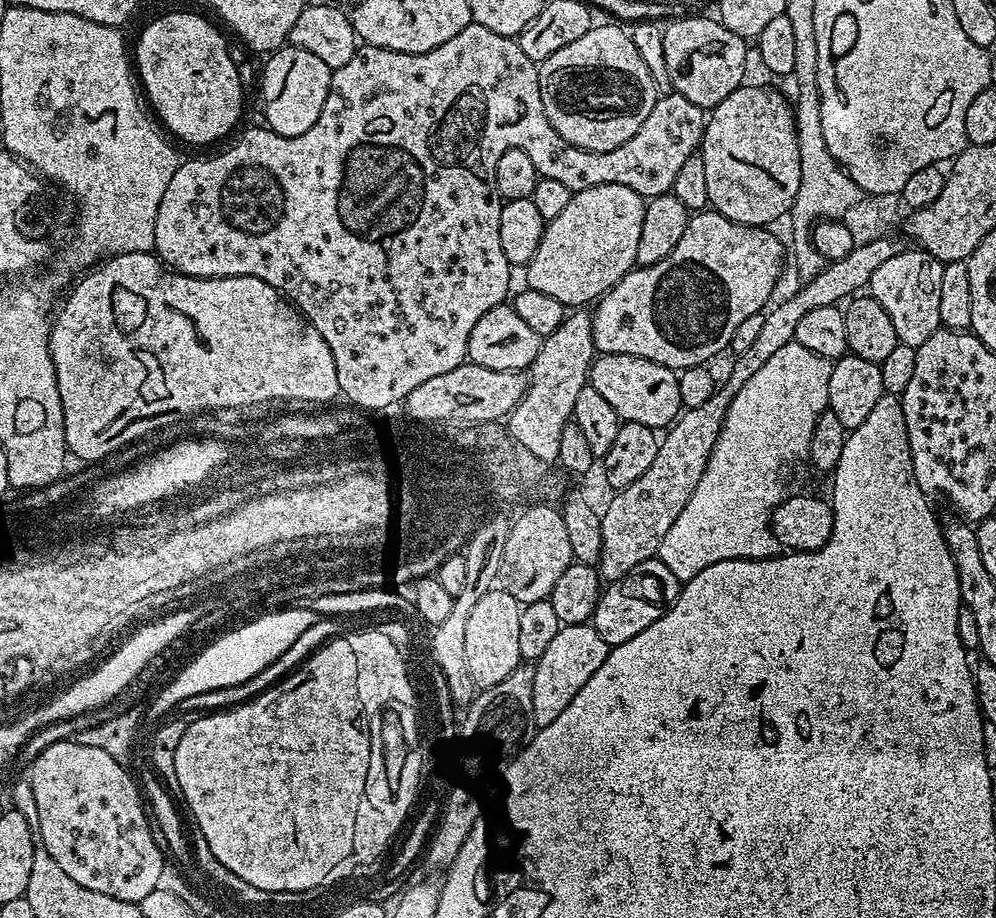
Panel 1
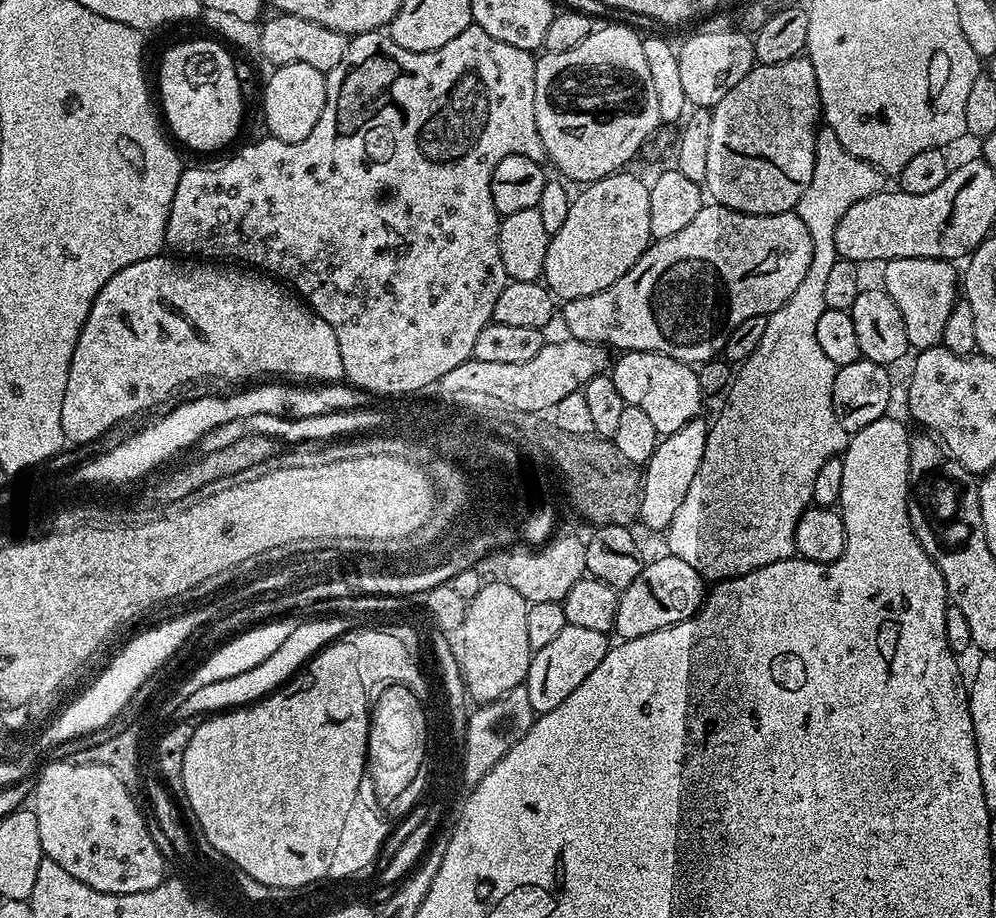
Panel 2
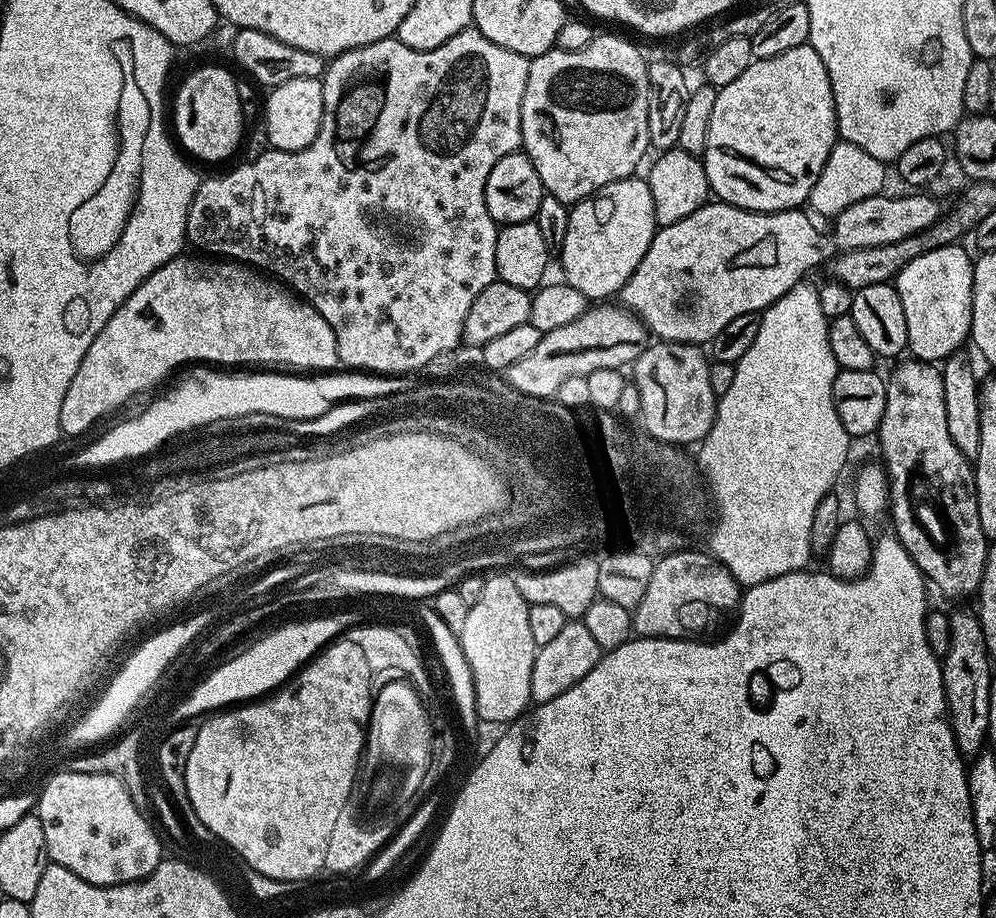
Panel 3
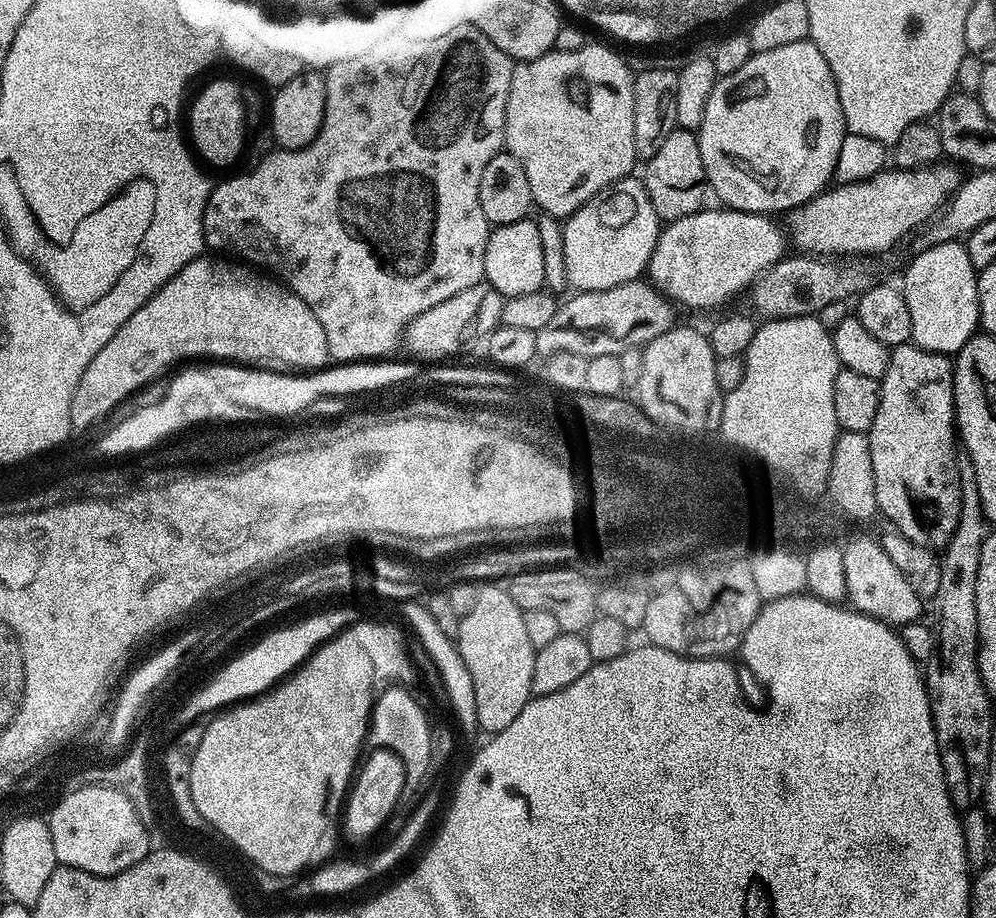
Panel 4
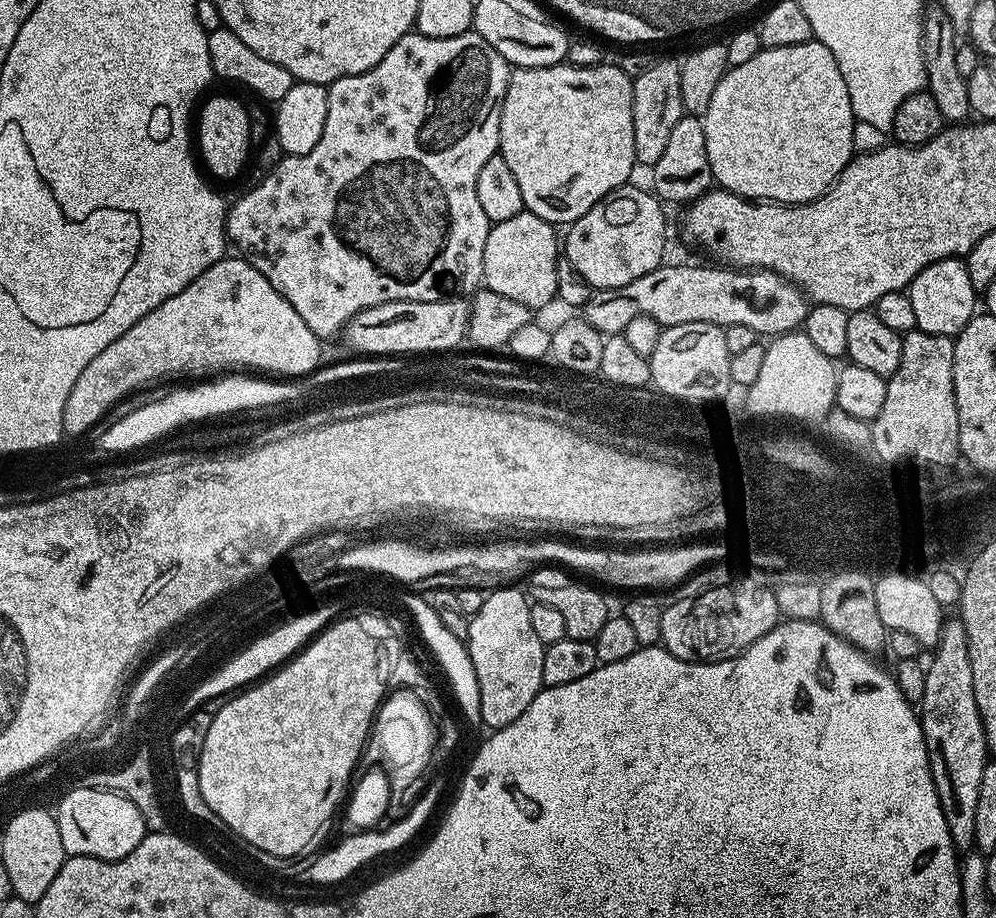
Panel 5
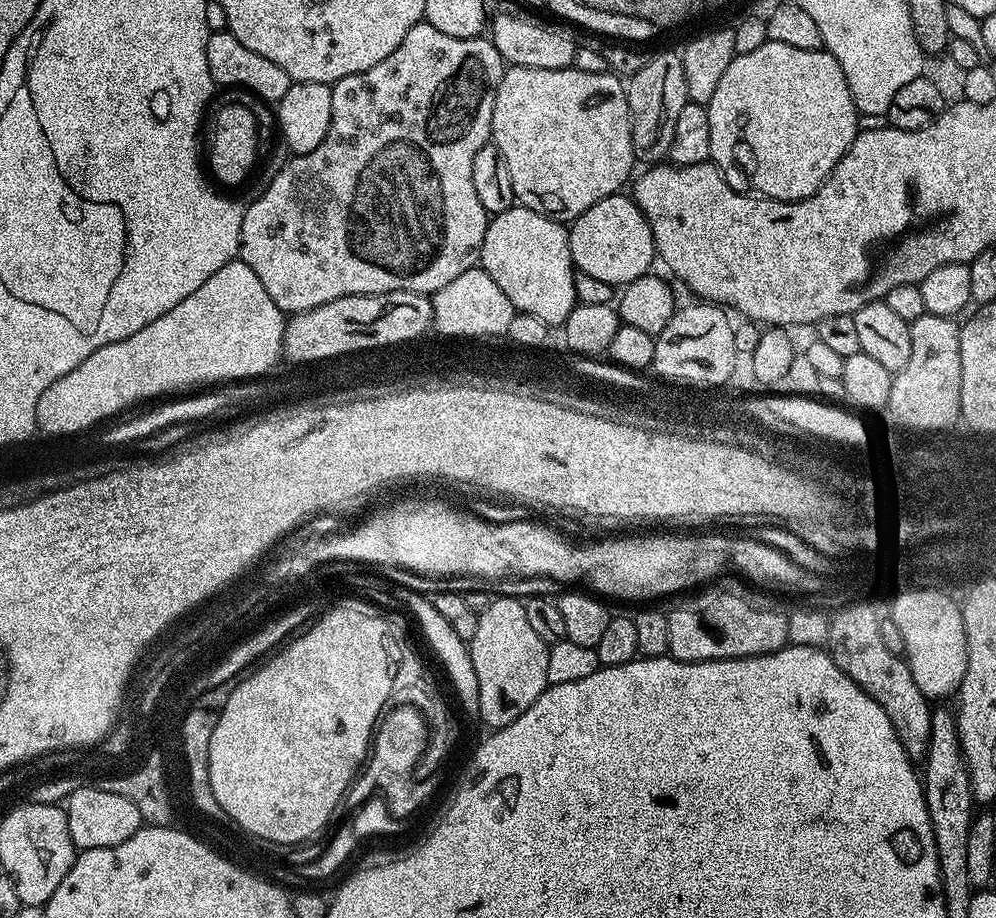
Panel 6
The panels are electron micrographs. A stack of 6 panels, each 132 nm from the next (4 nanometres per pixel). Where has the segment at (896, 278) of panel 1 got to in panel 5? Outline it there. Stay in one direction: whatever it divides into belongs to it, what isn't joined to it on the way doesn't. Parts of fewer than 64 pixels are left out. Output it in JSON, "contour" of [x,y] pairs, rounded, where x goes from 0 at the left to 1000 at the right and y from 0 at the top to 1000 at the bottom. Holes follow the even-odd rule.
{"contour":[[[964,281],[943,283],[930,290],[930,294],[917,303],[910,317],[918,333],[920,356],[930,364],[946,364],[958,368],[982,340],[982,316],[974,312],[974,298],[970,298],[970,290]]]}

